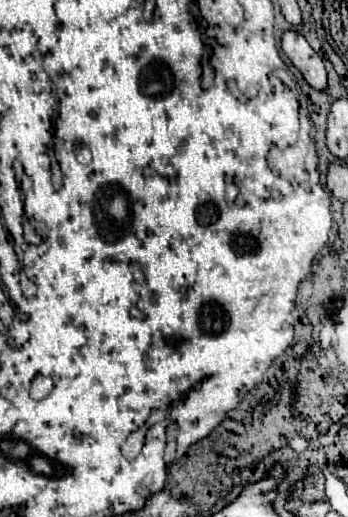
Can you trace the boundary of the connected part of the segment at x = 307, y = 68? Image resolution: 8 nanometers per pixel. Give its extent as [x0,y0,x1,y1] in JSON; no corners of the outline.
[281,31,327,89]

